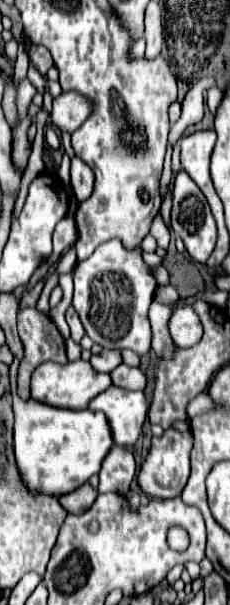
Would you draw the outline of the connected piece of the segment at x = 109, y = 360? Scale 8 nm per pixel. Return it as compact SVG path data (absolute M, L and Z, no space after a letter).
M103 350L101 354L91 356L91 364L97 368L97 372L113 372L123 362L119 350Z

